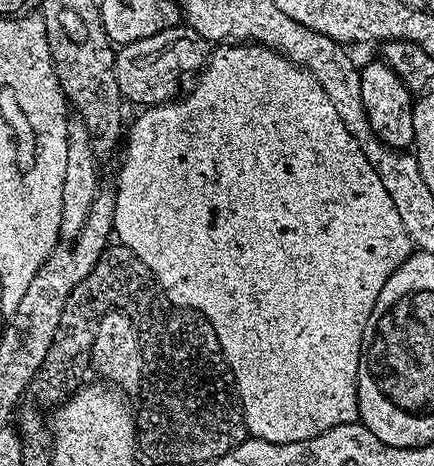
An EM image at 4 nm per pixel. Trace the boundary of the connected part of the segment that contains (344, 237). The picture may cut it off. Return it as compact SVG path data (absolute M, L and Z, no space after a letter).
M233 42L228 46L217 46L212 49L211 55L204 68L199 73L197 85L186 91L180 98L174 98L164 104L154 104L146 107L145 112L133 125L127 128L127 143L125 148L125 161L121 164L121 173L117 176L115 183L115 218L113 219L113 230L116 239L130 248L135 255L149 267L155 279L158 280L159 286L165 291L167 296L173 296L178 303L191 303L199 306L204 312L209 312L209 316L217 323L217 333L223 338L222 345L224 348L225 361L229 363L229 369L233 372L233 384L237 387L237 397L241 400L241 409L245 419L245 431L254 440L266 440L276 444L286 444L287 442L303 442L307 438L315 438L335 426L354 423L358 419L357 415L357 371L359 370L359 358L361 357L361 343L363 342L363 330L367 326L367 318L371 318L371 310L375 310L375 302L379 298L379 290L387 286L387 278L395 274L395 270L408 258L414 251L411 238L407 230L403 230L403 222L399 218L399 213L395 211L395 202L391 202L391 194L383 190L383 182L379 182L379 174L363 158L355 138L347 134L347 126L339 122L339 113L336 112L335 106L331 106L331 98L319 86L319 82L306 68L300 68L298 64L292 62L285 56L280 56L278 52L272 52L269 48L264 48L261 44L252 42Z

